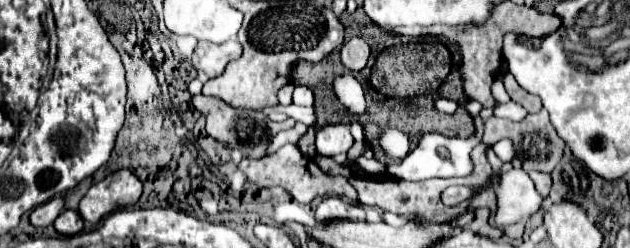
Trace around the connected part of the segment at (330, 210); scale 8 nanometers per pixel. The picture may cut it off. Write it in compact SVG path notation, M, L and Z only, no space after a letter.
M323 197L317 207L317 221L325 221L325 217L357 217L365 219L365 211L361 205L347 203L341 197Z

